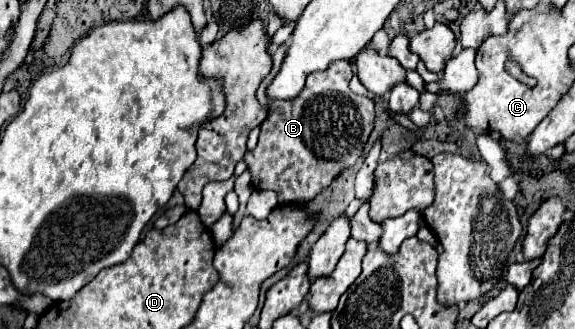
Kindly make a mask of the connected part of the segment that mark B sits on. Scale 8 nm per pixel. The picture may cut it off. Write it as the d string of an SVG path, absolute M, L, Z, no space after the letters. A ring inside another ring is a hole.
M338 60L324 72L310 74L304 90L300 92L300 96L296 96L296 100L268 100L268 118L262 122L260 140L252 152L248 150L244 154L244 162L252 174L252 186L255 189L274 190L280 204L306 204L322 188L330 186L330 182L344 168L354 166L374 128L374 102L350 90L348 82L352 76L352 64L346 60Z

